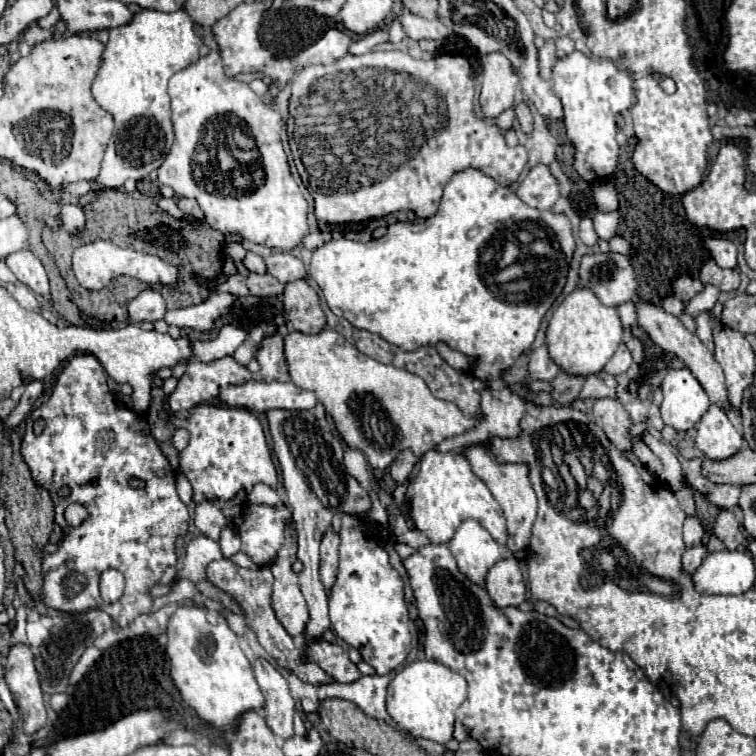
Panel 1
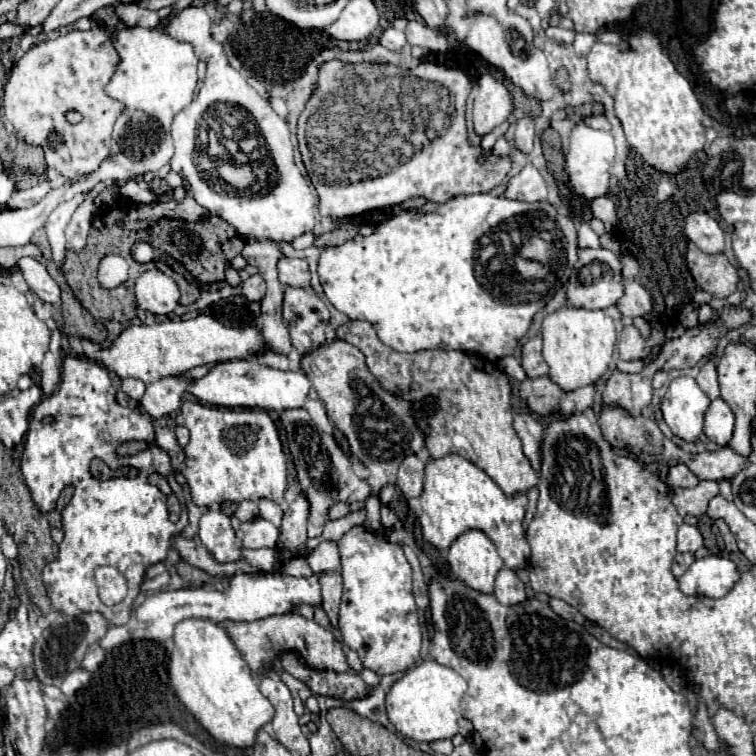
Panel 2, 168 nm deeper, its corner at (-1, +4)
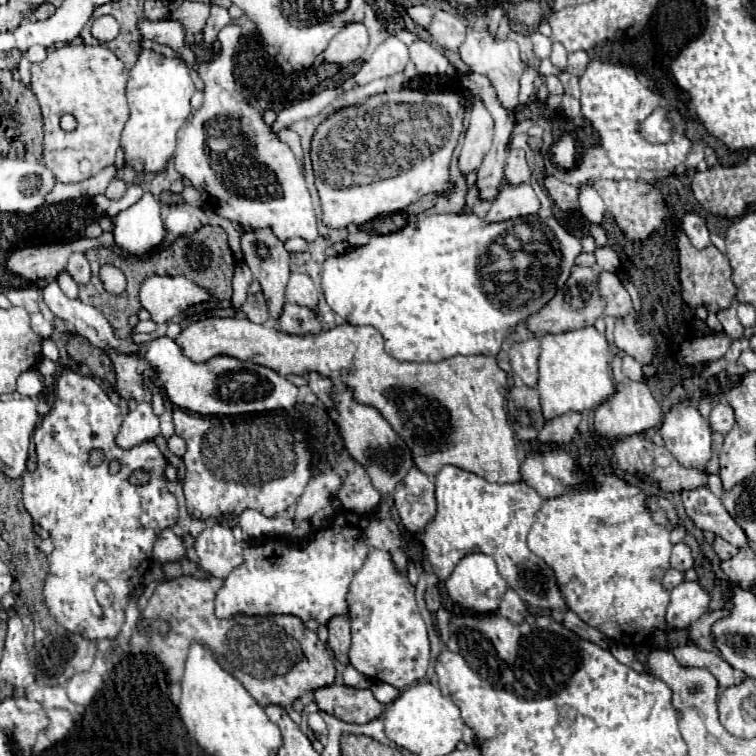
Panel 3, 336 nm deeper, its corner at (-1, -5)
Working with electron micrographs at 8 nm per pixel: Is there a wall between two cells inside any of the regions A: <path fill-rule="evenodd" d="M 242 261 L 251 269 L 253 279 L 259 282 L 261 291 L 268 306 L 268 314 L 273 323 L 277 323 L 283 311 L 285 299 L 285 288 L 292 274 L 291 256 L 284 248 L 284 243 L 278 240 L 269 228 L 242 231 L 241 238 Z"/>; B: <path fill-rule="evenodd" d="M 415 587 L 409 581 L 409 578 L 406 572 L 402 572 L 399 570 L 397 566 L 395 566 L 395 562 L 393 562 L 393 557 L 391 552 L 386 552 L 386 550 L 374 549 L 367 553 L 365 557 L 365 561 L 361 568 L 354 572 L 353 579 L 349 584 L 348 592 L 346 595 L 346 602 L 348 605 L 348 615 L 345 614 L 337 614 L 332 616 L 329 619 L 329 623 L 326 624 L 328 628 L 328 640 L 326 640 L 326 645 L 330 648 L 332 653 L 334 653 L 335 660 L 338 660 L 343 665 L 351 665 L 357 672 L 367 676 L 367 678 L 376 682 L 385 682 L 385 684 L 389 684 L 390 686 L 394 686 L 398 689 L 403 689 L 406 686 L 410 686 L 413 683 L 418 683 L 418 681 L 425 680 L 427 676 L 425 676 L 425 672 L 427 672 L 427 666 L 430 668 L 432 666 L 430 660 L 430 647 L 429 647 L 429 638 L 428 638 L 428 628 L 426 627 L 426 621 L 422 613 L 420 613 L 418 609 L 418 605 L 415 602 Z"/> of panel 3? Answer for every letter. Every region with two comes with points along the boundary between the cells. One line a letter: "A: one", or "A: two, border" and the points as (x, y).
A: one
B: two, border (348, 615), (350, 643), (347, 656), (349, 664)

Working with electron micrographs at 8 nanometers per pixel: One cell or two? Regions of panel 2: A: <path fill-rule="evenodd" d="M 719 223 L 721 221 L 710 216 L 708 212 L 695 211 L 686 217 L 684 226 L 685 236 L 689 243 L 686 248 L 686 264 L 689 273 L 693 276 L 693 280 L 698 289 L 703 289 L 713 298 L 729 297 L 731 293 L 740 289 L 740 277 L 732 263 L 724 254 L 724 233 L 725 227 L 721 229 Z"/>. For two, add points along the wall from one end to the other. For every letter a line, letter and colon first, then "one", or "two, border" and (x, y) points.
A: two, border (689, 243), (694, 243), (707, 253), (723, 253)

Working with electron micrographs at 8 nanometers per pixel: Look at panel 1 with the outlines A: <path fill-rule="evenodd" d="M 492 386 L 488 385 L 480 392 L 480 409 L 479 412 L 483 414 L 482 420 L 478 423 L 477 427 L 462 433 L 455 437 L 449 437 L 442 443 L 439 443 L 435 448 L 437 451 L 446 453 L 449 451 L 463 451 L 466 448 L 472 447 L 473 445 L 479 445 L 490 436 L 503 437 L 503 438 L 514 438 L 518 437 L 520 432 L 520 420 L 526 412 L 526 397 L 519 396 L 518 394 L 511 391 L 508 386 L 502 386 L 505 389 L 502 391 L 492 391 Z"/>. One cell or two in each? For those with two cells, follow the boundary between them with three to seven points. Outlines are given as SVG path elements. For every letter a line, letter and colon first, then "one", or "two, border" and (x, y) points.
A: one

